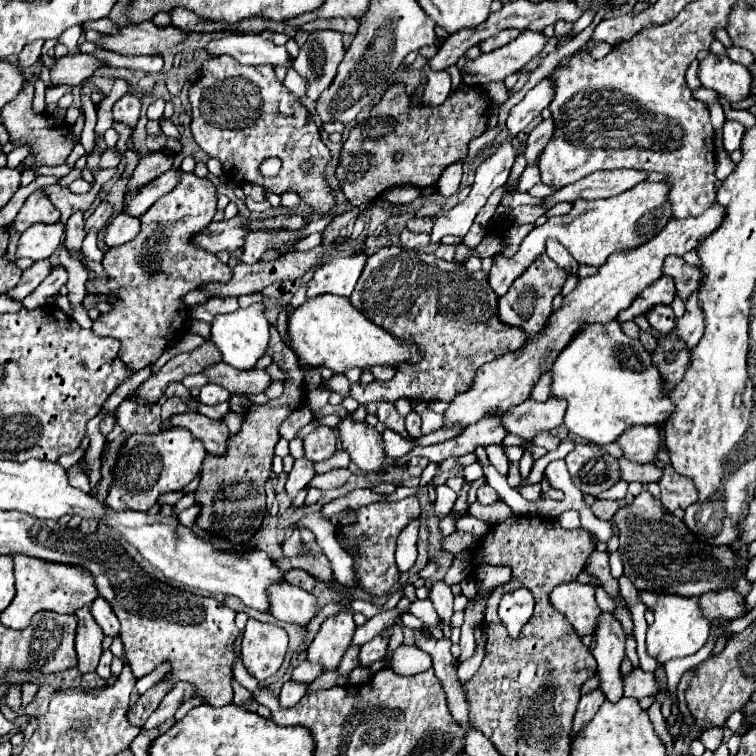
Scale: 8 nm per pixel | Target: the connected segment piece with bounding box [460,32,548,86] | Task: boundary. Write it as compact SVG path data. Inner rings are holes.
M520 32L520 36L510 44L466 62L460 70L462 82L484 86L492 80L504 80L506 76L524 68L534 56L544 50L546 44L548 38L544 38L542 32Z

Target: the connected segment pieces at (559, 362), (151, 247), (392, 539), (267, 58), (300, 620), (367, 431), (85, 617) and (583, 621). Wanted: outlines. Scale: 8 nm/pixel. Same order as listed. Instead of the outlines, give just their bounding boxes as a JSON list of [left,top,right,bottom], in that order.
[[552,320,674,446],[86,172,232,372],[342,496,420,596],[202,34,290,66],[270,584,316,628],[338,414,386,472],[76,608,102,672],[550,582,600,636]]

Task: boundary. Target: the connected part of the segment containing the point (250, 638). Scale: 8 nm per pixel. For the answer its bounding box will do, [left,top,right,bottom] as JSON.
[242,618,286,680]

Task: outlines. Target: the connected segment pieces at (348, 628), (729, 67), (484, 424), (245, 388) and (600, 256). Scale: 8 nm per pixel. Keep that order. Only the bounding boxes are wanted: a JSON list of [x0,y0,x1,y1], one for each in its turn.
[[308,594,356,670],[698,52,752,102],[394,412,506,467],[204,362,274,394],[488,182,672,296]]

